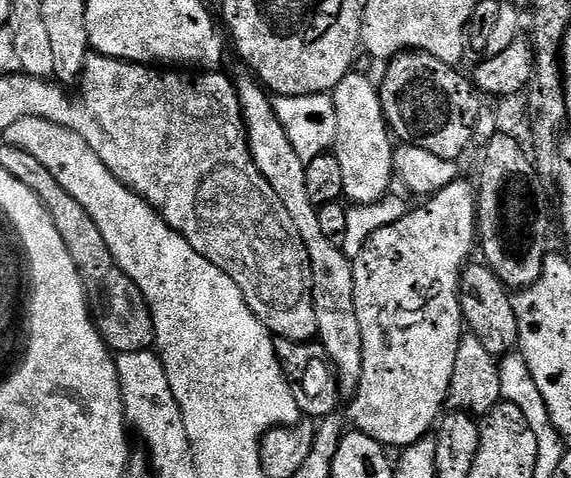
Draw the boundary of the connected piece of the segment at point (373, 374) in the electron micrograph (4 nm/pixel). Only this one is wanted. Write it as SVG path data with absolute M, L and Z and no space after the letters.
M458 179L450 183L446 189L430 196L418 209L410 208L405 217L399 219L390 226L375 231L370 235L365 250L360 258L353 262L353 274L355 275L355 315L359 315L359 331L363 331L363 359L365 370L361 376L361 385L352 398L349 409L349 417L353 423L352 428L359 433L366 433L371 439L375 439L380 445L392 447L406 447L415 444L419 440L430 436L442 416L449 399L449 388L455 371L455 359L459 351L459 343L463 336L463 318L461 315L461 275L465 272L465 266L469 257L475 253L475 242L479 237L479 220L477 205L479 193L471 182L466 179Z

